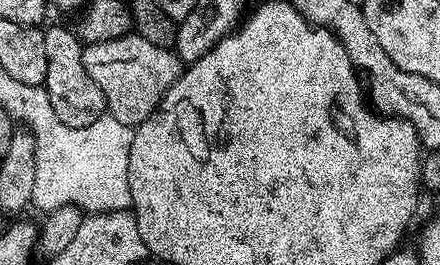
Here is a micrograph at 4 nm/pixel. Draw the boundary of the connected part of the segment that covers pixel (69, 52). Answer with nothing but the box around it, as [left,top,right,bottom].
[44,25,107,129]

